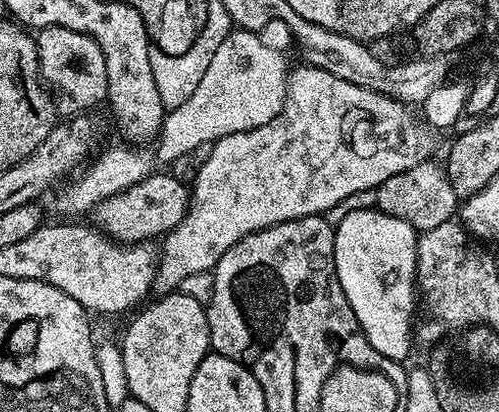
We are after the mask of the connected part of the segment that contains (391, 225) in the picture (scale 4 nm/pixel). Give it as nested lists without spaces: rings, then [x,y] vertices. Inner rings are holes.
[[[372,208],[349,212],[345,220],[335,226],[335,267],[337,280],[341,280],[341,292],[353,308],[353,316],[369,344],[389,360],[402,363],[411,350],[411,321],[417,306],[417,244],[419,234],[405,220],[389,216],[385,211]]]

